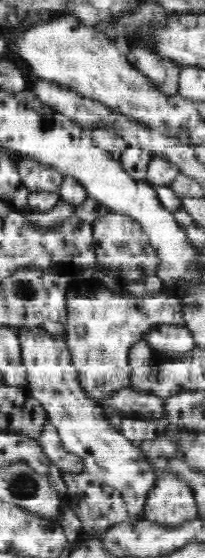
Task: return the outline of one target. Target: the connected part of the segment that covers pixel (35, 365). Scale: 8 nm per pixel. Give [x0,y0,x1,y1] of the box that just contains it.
[17,327,159,537]

